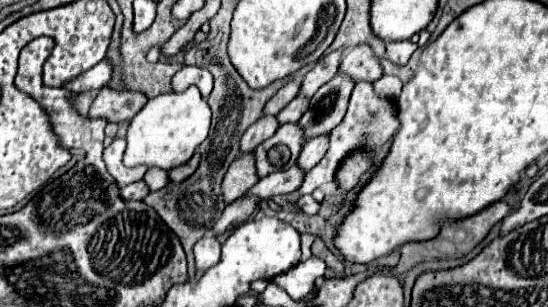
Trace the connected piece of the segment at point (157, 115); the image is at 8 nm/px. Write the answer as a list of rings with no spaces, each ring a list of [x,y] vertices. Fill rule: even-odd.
[[[188,87],[184,93],[164,93],[152,97],[128,125],[128,147],[124,153],[124,165],[146,165],[166,171],[184,165],[194,155],[194,149],[208,137],[208,129],[210,109],[196,87]]]

